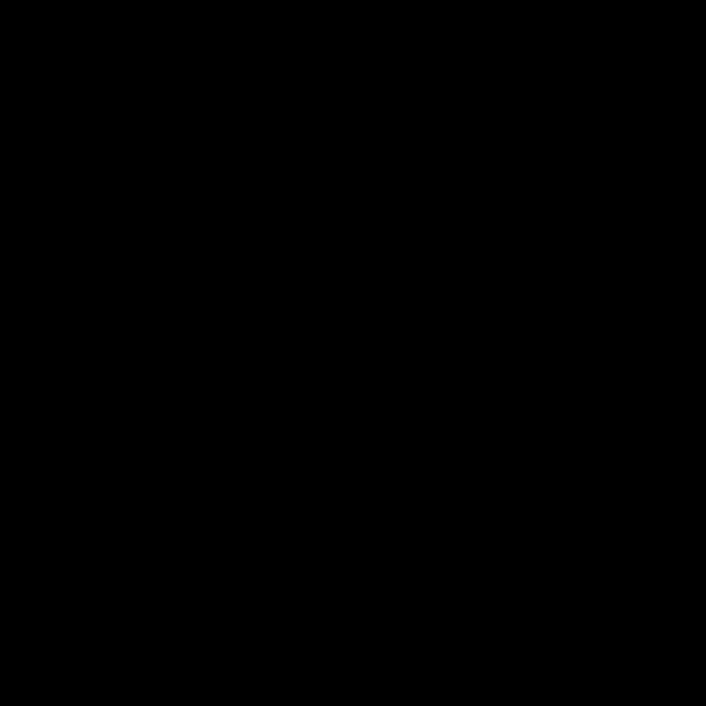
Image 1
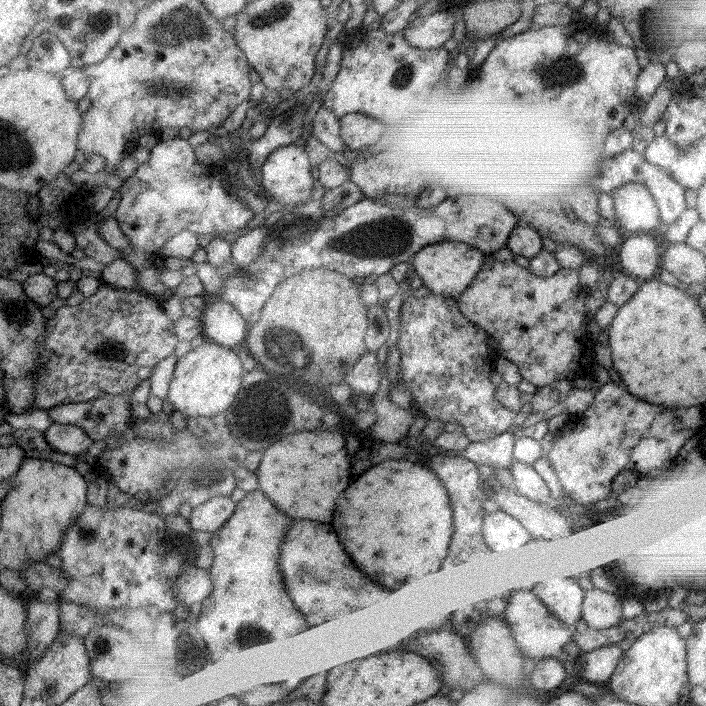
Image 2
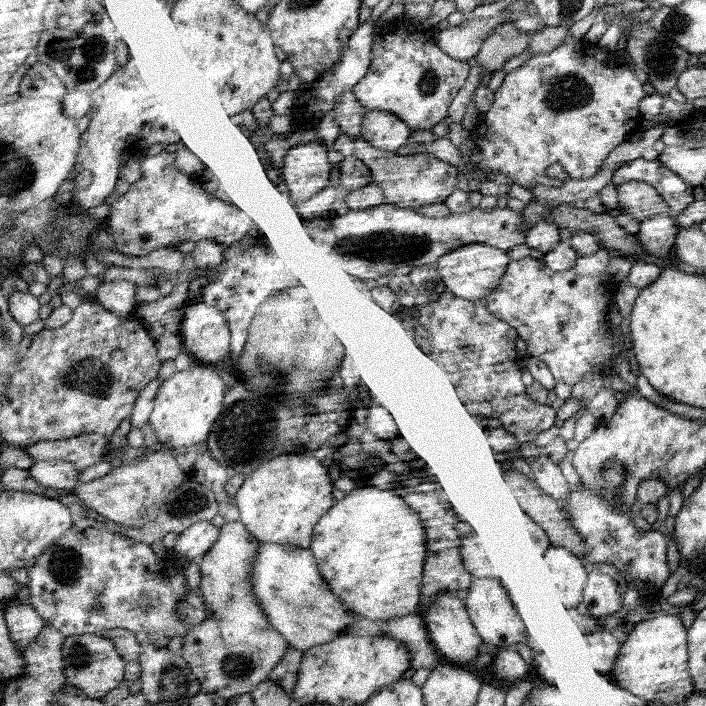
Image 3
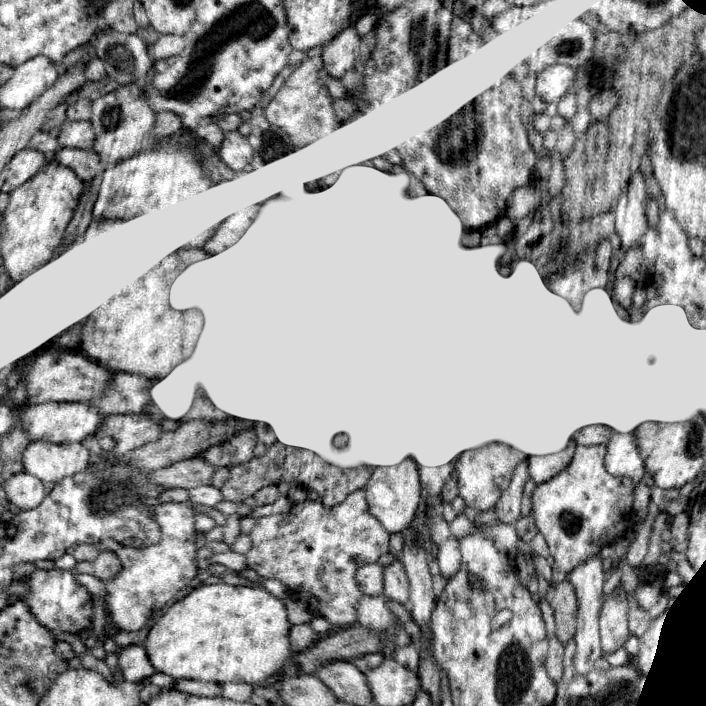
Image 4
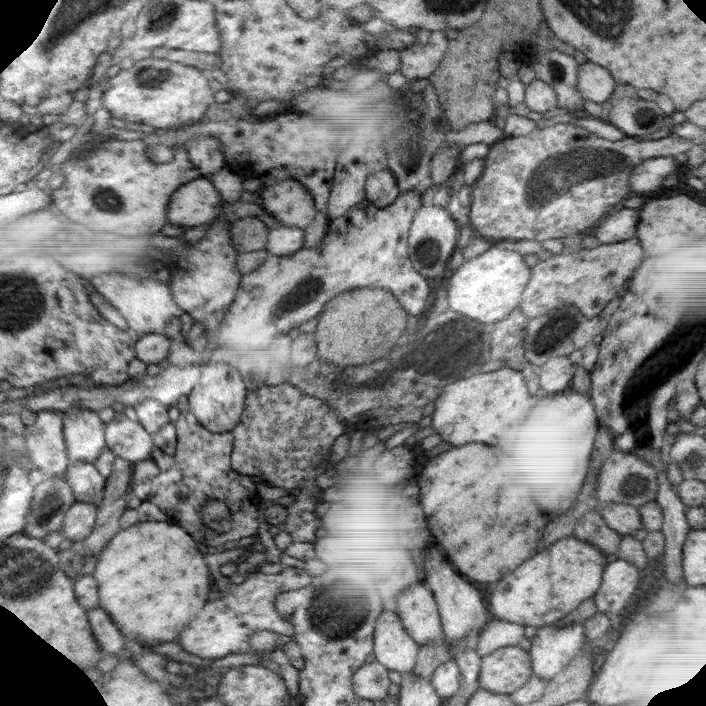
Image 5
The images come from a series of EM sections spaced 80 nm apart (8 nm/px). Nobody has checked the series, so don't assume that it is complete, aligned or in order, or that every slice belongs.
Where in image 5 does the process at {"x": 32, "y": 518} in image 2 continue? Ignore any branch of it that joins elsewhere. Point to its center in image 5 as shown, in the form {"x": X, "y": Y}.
{"x": 668, "y": 224}

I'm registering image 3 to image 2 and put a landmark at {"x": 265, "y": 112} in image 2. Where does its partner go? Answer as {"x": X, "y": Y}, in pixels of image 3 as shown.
{"x": 292, "y": 97}

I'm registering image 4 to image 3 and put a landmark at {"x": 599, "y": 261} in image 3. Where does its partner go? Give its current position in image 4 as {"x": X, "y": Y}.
{"x": 341, "y": 609}

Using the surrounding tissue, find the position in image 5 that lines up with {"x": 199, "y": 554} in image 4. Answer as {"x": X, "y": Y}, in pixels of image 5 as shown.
{"x": 245, "y": 575}

